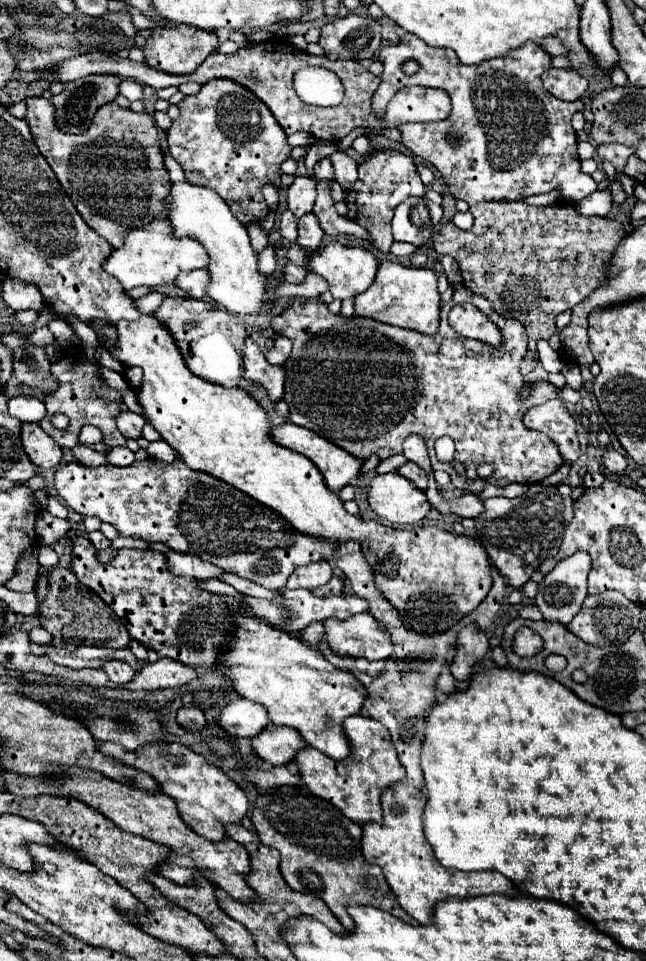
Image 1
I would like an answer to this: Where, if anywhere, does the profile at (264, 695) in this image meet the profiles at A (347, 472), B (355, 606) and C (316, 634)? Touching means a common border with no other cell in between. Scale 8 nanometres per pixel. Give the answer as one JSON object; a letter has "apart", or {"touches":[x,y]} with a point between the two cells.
{"A":"apart","B":{"touches":[272,625]},"C":{"touches":[306,640]}}

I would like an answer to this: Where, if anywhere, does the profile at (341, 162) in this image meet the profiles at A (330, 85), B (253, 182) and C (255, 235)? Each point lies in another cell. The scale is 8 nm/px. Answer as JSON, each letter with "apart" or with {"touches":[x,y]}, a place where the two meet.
{"A":"apart","B":"apart","C":"apart"}

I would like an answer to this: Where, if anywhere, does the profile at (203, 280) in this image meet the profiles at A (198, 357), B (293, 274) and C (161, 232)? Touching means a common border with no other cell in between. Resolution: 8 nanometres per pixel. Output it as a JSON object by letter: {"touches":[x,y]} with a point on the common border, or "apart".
{"A":{"touches":[197,299]},"B":"apart","C":{"touches":[188,272]}}

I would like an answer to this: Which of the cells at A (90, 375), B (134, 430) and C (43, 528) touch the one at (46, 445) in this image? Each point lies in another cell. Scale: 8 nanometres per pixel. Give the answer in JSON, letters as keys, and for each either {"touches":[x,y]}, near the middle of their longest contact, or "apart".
{"A":{"touches":[50,436]},"B":"apart","C":"apart"}

